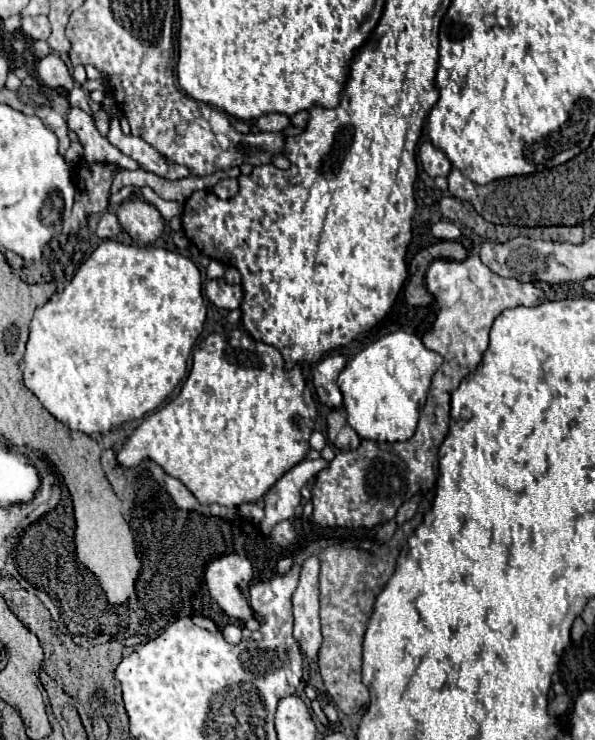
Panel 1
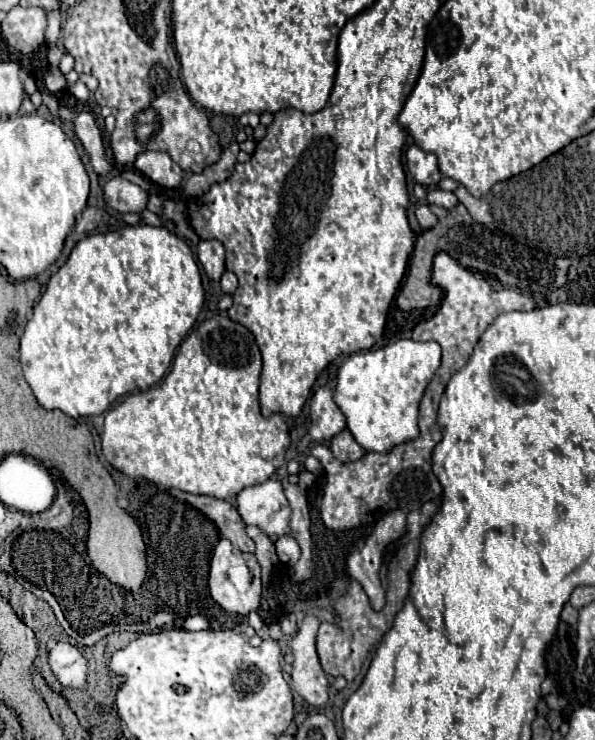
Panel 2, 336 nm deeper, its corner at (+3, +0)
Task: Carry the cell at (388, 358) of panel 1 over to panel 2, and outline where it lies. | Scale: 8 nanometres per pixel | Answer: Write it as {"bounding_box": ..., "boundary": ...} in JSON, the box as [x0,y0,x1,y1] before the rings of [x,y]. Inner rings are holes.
{"bounding_box":[335,340,441,452],"boundary":[[[397,340],[385,348],[349,356],[337,372],[335,404],[347,418],[347,428],[367,452],[389,452],[393,446],[419,436],[417,414],[421,396],[441,364],[437,342]]]}

